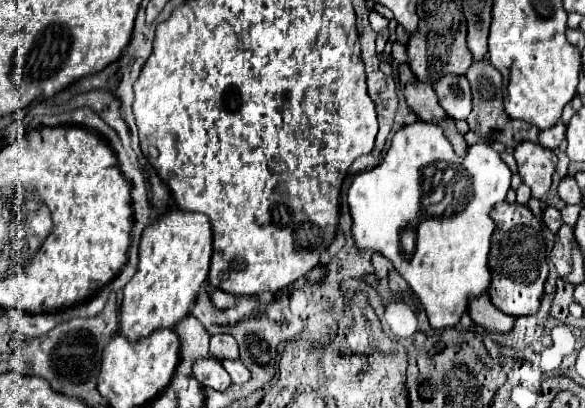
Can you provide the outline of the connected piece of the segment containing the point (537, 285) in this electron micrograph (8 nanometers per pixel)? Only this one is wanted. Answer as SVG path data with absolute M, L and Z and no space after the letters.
M499 204L493 210L493 220L497 224L491 240L489 252L489 270L491 270L491 302L505 314L527 316L539 310L539 300L543 296L543 286L547 280L547 244L541 230L541 224L521 204Z

